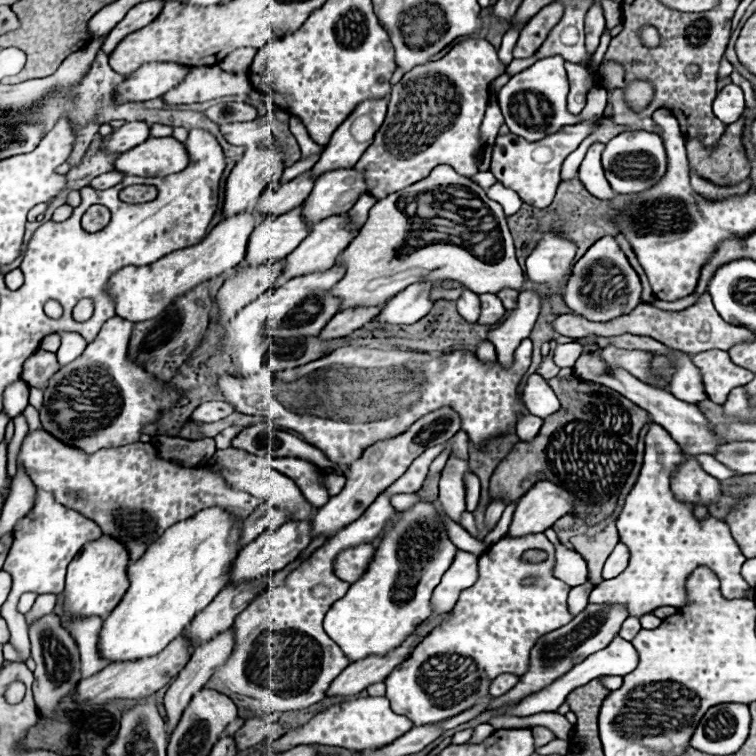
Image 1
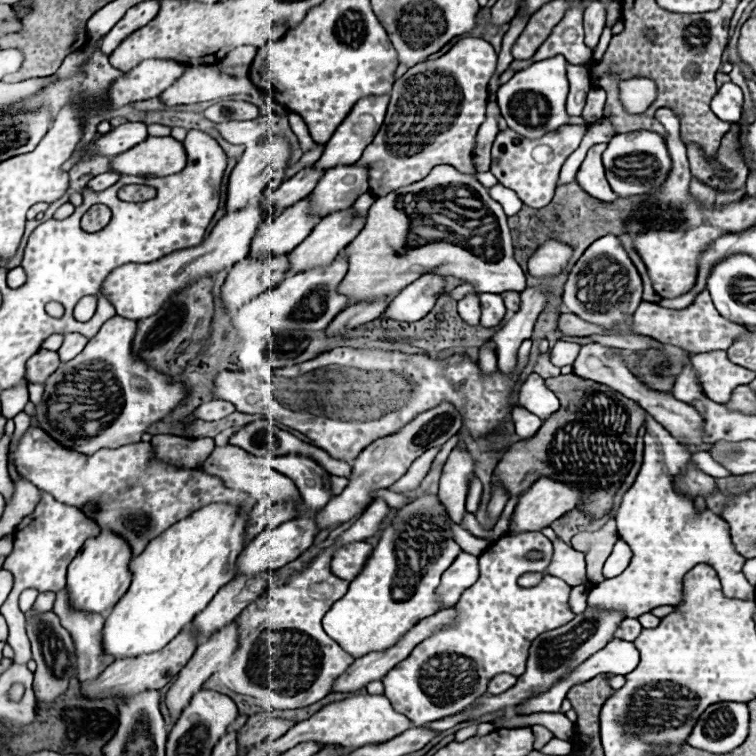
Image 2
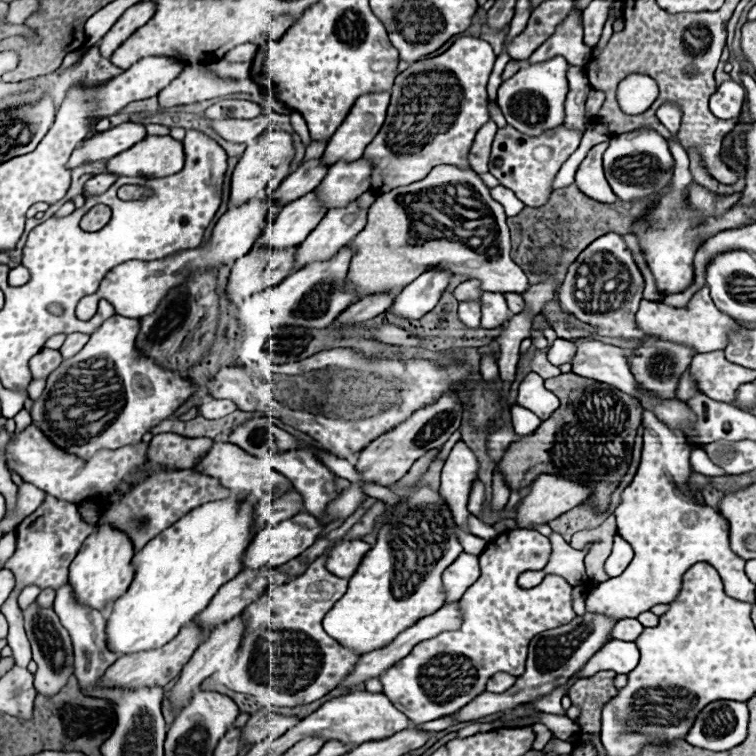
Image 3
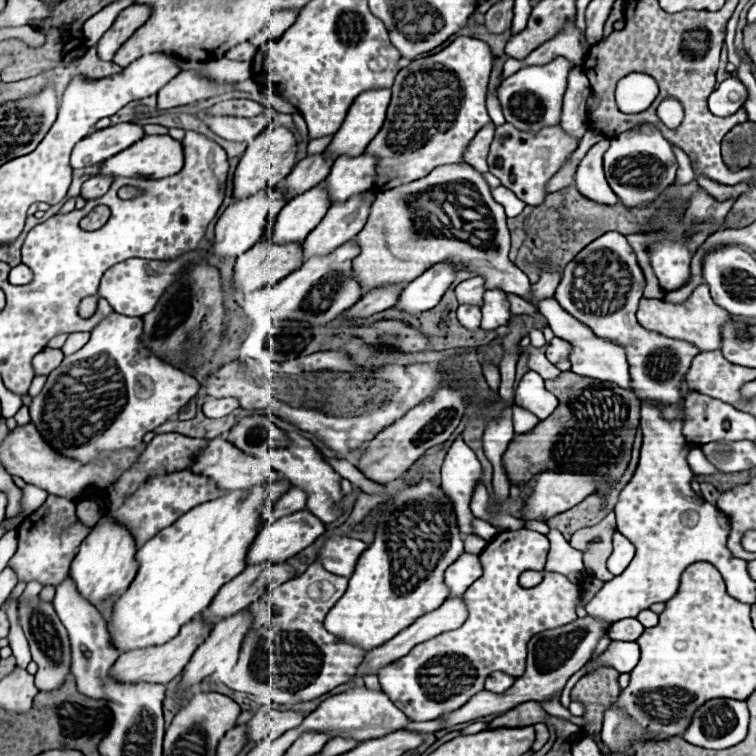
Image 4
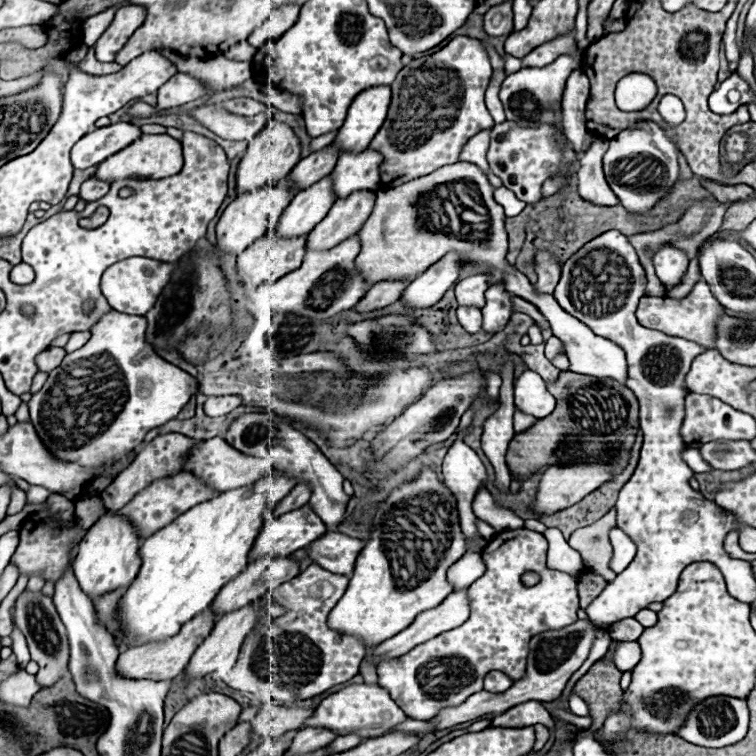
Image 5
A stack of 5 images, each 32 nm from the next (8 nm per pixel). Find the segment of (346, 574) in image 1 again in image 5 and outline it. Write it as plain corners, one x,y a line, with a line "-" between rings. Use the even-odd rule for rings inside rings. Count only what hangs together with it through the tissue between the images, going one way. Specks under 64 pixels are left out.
326,532
322,538
316,538
306,546
310,558
334,574
352,574
362,548
362,540
348,538
340,532

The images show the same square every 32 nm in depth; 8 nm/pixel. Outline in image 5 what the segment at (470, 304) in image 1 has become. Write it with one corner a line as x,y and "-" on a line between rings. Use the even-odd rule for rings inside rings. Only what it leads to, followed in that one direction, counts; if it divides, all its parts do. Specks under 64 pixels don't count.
460,306
458,308
458,320
466,328
468,334
476,334
476,332
482,330
482,314
480,314
478,308

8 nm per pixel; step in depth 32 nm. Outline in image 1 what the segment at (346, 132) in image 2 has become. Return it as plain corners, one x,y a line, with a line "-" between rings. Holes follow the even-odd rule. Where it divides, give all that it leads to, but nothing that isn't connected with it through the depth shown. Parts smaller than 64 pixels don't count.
388,98
360,102
358,108
354,108
354,112
336,128
330,142
324,146
324,152
320,154
320,160
314,164
312,172
314,174
324,174
324,172
336,170
336,168
352,168
358,162
358,158
364,154
364,150
370,146
378,128
382,126
384,116
386,116
386,106
388,106

